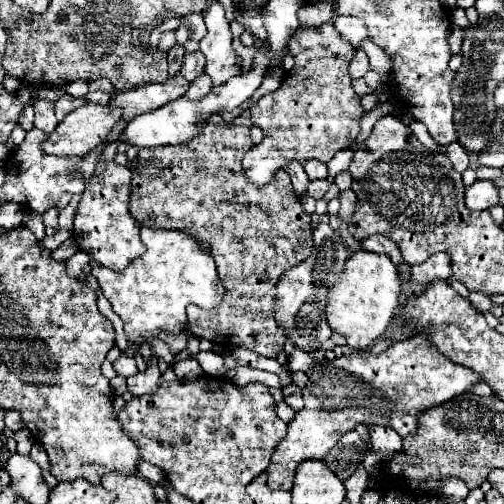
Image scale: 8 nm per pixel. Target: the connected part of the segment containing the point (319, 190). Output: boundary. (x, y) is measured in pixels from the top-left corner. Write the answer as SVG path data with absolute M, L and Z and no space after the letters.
M321 179L321 181L311 181L307 187L307 195L311 195L313 199L323 199L323 195L329 191L329 181Z

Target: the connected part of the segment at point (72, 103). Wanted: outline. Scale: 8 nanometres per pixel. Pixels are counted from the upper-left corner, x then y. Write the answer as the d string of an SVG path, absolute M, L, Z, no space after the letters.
M65 93L63 97L59 97L55 101L55 115L57 115L57 121L63 121L67 113L71 113L73 109L77 109L79 105L85 105L85 99L75 99L71 97L69 93Z

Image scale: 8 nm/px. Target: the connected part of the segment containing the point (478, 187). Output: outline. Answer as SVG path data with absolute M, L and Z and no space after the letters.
M475 181L465 189L465 205L471 211L485 211L499 203L499 189L493 181Z

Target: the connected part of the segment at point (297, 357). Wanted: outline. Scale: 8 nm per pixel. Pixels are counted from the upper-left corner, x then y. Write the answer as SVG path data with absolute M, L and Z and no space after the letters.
M293 349L293 353L287 357L287 369L289 371L305 371L309 373L319 361L323 361L325 353L323 351L317 351L317 353L307 353L307 351L301 351L301 349Z

